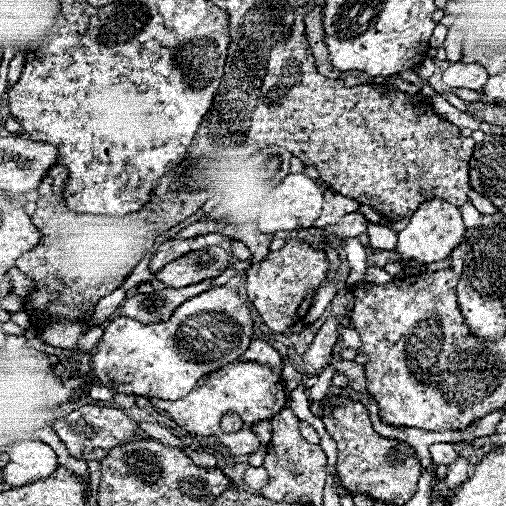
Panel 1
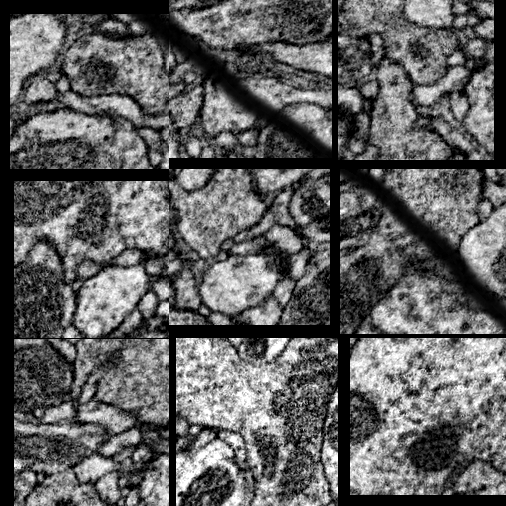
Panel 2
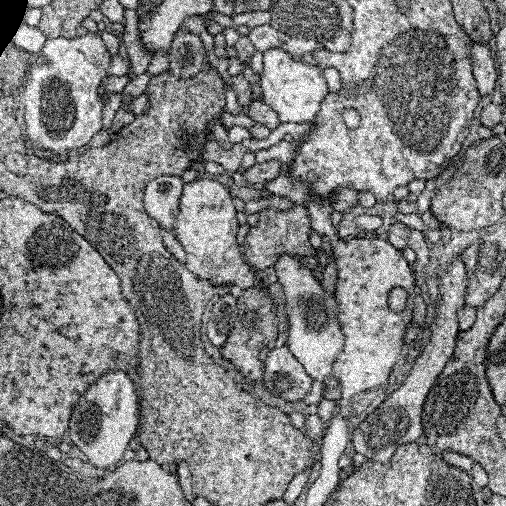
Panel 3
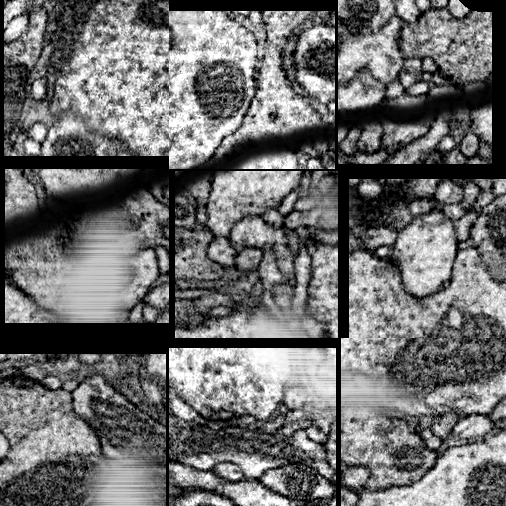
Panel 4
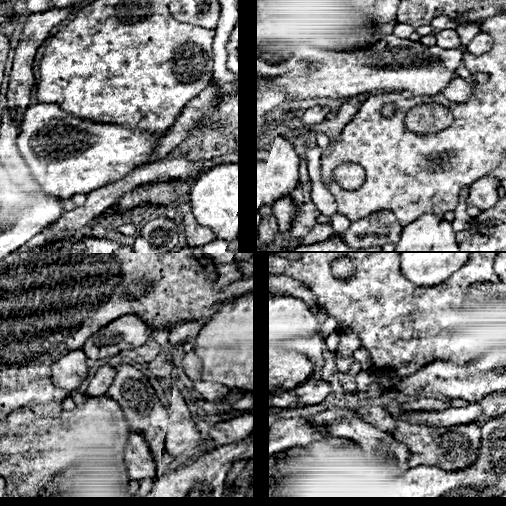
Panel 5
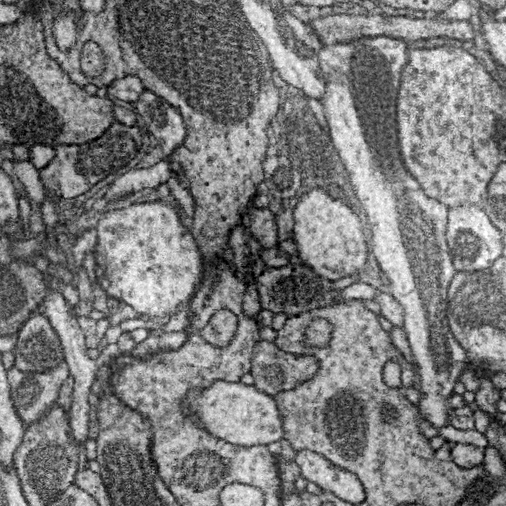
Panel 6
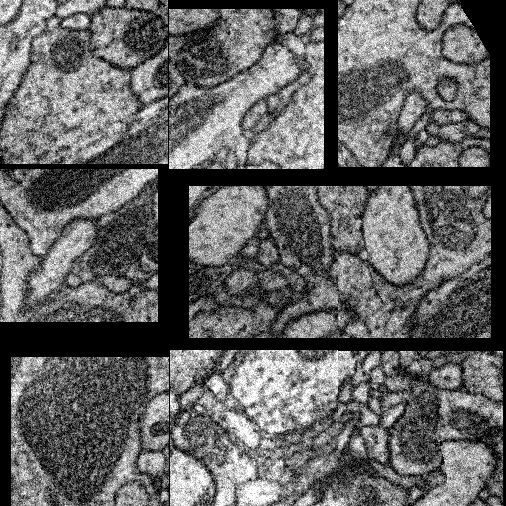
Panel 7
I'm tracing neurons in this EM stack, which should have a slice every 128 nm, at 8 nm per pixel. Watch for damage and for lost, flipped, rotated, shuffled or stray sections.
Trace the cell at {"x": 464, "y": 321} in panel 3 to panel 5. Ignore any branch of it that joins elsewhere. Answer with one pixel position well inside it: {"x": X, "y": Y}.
{"x": 229, "y": 433}

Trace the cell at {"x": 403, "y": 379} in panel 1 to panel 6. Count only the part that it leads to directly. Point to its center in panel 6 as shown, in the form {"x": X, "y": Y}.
{"x": 194, "y": 465}

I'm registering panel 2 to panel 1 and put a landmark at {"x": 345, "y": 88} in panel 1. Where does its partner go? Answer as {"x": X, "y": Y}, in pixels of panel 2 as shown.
{"x": 203, "y": 425}

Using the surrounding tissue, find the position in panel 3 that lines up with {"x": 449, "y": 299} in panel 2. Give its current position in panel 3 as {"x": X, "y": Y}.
{"x": 117, "y": 380}

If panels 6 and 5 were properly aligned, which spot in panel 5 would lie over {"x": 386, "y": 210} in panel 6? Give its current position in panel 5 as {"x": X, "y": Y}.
{"x": 201, "y": 130}

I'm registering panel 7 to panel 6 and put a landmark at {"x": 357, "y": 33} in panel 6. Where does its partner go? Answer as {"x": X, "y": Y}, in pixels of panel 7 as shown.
{"x": 4, "y": 225}

